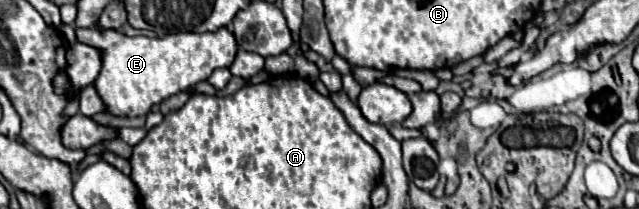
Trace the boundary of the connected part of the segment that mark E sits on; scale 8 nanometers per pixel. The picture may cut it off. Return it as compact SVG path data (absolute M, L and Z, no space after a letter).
M76 28L78 42L94 46L102 54L102 68L94 82L94 88L104 104L104 110L114 116L144 116L154 104L160 104L172 94L192 88L206 80L212 70L228 68L236 56L234 34L228 28L216 32L180 32L164 38L148 36L124 36L118 30Z

